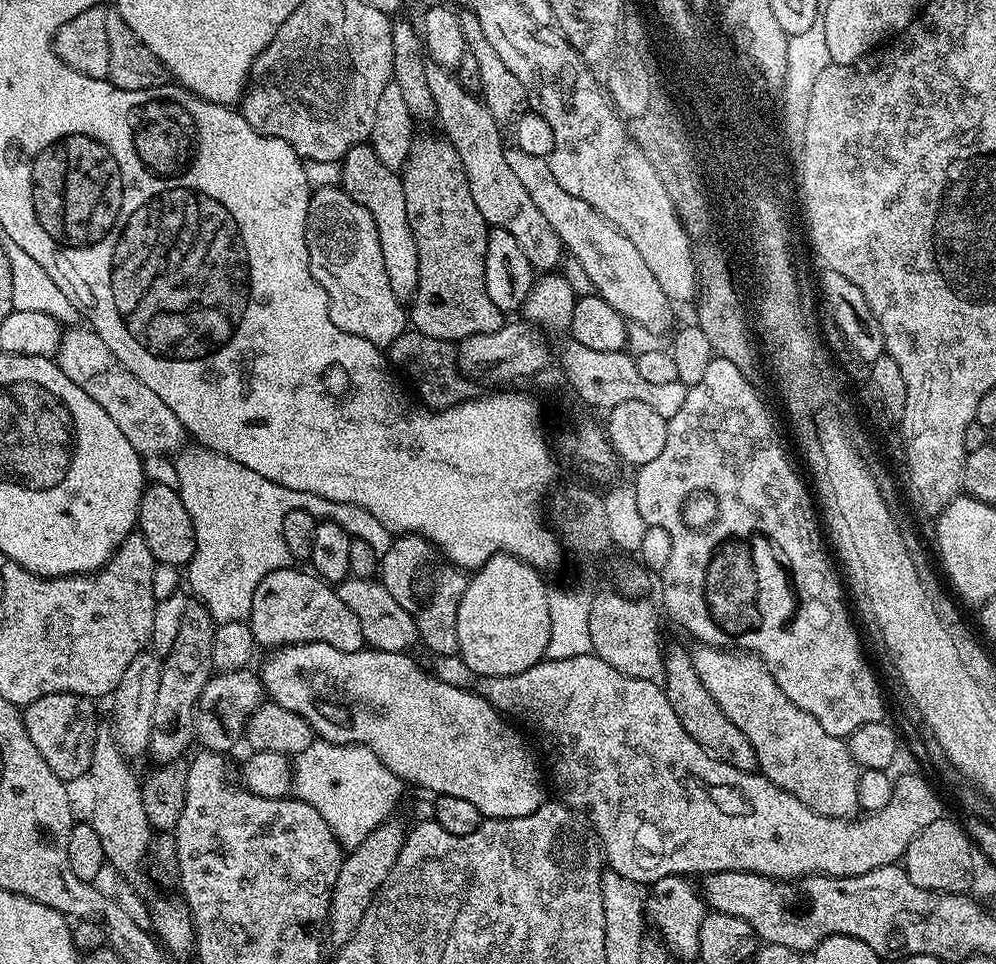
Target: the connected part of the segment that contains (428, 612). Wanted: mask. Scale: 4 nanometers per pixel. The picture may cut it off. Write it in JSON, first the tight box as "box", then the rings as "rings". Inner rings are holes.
{"box":[378,534,469,657],"rings":[[[400,534],[393,539],[390,550],[380,557],[378,579],[390,594],[394,594],[394,602],[414,618],[421,645],[425,644],[436,656],[455,657],[459,653],[458,602],[462,602],[462,594],[469,582],[465,569],[449,562],[425,536]]]}

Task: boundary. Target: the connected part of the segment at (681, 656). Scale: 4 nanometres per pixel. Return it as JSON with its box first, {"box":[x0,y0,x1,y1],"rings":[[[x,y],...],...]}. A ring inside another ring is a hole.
{"box":[662,644,758,772],"rings":[[[668,644],[664,649],[664,683],[662,685],[670,707],[674,714],[686,726],[686,734],[698,742],[711,756],[716,756],[726,766],[734,766],[734,770],[743,772],[756,772],[758,769],[758,758],[754,754],[754,746],[750,746],[750,738],[722,714],[722,706],[710,698],[710,690],[702,686],[702,678],[698,678],[698,670],[694,670],[692,653],[680,644]]]}

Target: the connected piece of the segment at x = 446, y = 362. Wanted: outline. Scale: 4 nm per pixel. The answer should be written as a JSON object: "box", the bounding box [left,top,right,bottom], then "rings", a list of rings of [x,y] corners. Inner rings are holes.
{"box":[386,330,477,410],"rings":[[[406,330],[393,344],[387,345],[386,355],[393,369],[401,368],[412,379],[417,394],[424,399],[421,401],[433,410],[461,404],[477,395],[477,385],[456,364],[456,349],[451,340],[430,338],[430,334]]]}

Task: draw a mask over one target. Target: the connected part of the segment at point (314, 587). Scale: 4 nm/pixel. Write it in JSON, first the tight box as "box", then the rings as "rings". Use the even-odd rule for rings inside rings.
{"box":[247,566,365,652],"rings":[[[289,566],[282,570],[274,570],[274,574],[266,574],[262,582],[258,582],[258,590],[254,590],[252,613],[247,623],[252,625],[252,633],[257,645],[264,650],[275,650],[286,644],[305,644],[306,642],[326,642],[334,646],[334,650],[343,652],[359,652],[365,647],[362,634],[362,622],[358,622],[358,614],[338,598],[335,587],[311,571],[299,572],[299,567]]]}

